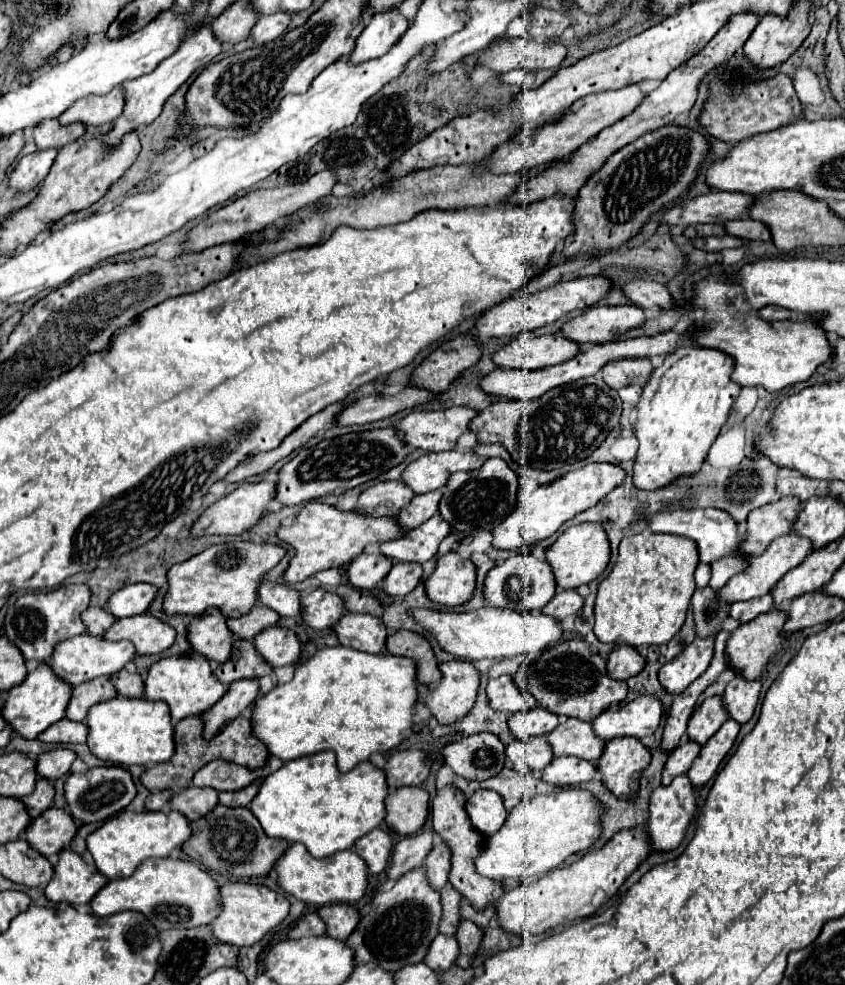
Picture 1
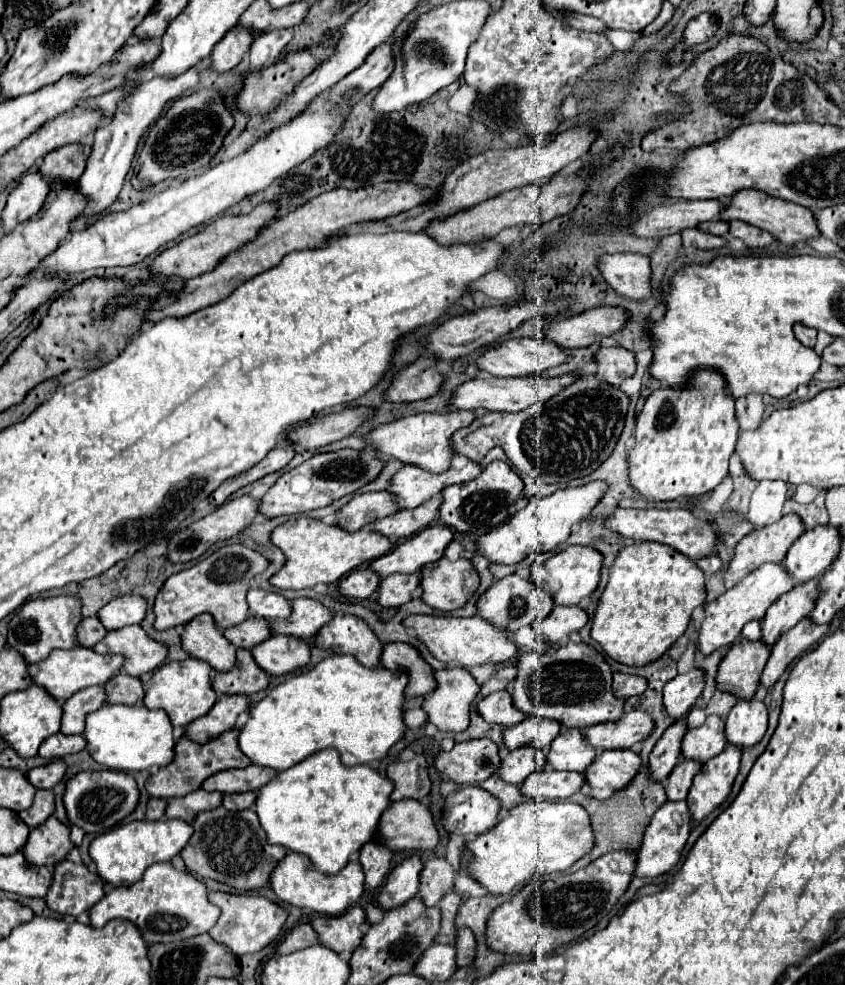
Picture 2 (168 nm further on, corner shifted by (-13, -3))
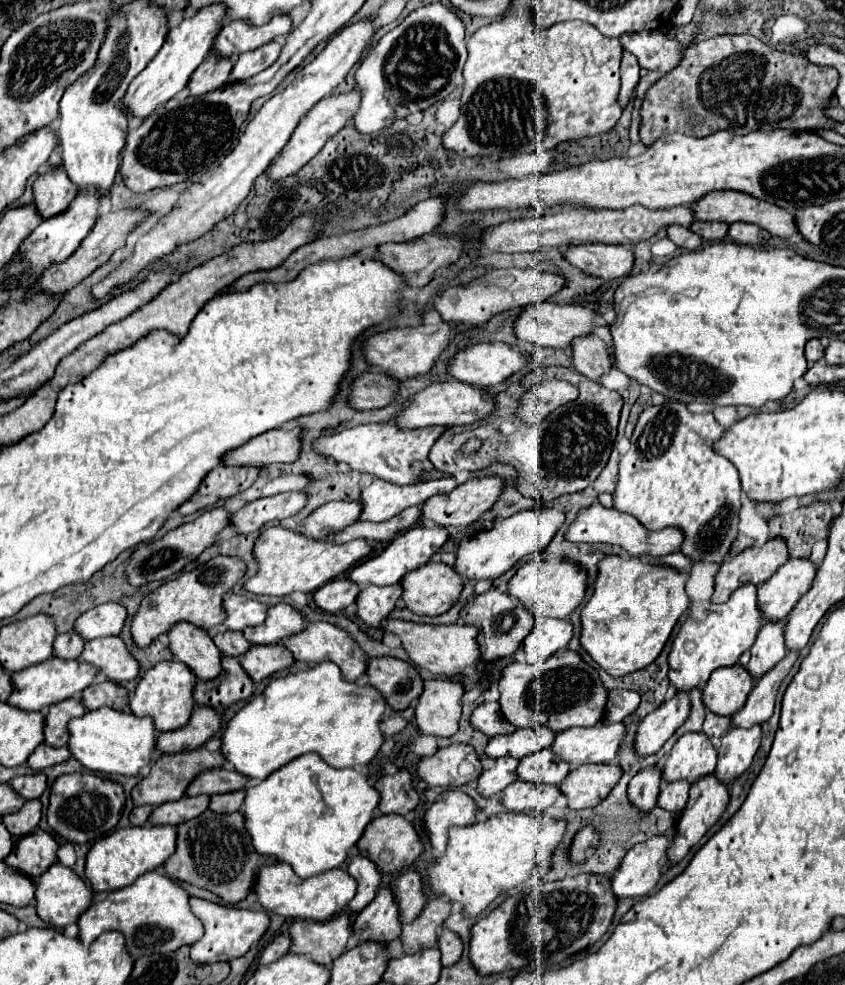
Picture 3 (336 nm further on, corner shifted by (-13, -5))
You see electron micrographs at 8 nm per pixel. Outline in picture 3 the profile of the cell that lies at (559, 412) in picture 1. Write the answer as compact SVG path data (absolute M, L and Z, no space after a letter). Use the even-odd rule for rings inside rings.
M545 368L543 372L545 380L567 380L569 384L577 386L579 398L571 404L555 408L543 424L527 426L523 420L519 420L513 412L519 406L519 398L523 392L527 392L521 384L511 384L505 392L499 392L495 396L497 400L497 412L487 418L483 424L475 422L467 428L447 428L447 432L435 442L435 446L429 452L429 460L433 466L445 474L455 474L455 470L477 470L485 468L495 460L509 462L519 470L519 486L517 490L523 496L533 496L533 500L539 502L551 502L557 496L571 492L571 490L583 490L587 488L605 468L609 454L613 450L613 442L617 436L617 424L619 424L619 412L623 408L623 398L607 390L605 386L591 382L589 378L583 378L579 372L573 372L569 368ZM479 438L483 446L473 454L463 454L461 448L467 440Z

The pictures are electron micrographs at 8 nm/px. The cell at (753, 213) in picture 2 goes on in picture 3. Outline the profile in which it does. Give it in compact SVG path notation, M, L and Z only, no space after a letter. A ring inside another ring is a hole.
M725 190L725 192L711 192L709 196L703 196L697 204L695 204L695 218L697 220L709 220L709 222L727 222L727 224L733 224L733 222L751 222L751 224L757 224L761 226L763 230L771 232L773 236L779 236L779 238L789 238L793 234L797 234L799 230L795 228L795 216L789 214L787 210L783 208L775 208L773 204L765 202L765 200L757 200L755 196L747 196L745 192L731 192L731 190Z

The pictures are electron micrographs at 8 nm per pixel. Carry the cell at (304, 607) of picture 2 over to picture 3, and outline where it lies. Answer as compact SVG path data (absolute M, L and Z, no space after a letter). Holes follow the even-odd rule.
M275 604L269 608L267 620L259 626L245 628L243 634L253 644L277 644L307 626L307 616L291 604Z

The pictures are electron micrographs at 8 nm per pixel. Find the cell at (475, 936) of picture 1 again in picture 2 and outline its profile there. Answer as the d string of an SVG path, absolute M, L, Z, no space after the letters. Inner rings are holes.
M459 928L455 938L455 962L457 966L469 966L475 960L475 936L469 928Z

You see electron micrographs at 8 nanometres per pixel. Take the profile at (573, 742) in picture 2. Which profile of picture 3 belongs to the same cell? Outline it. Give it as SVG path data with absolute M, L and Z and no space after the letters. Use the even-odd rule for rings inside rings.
M545 748L545 750L539 750L537 754L533 754L533 758L529 758L529 760L523 758L517 772L519 772L521 780L531 776L533 782L561 784L567 778L567 772L571 772L571 766L563 764L563 760L555 760L555 752L551 752L551 748ZM525 762L531 762L531 766ZM527 770L529 770L529 774L527 774Z

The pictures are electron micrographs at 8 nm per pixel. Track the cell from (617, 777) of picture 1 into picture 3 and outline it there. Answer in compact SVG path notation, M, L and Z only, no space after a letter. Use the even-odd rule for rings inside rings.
M583 764L563 780L561 792L567 794L569 808L593 808L609 796L619 776L623 776L619 764Z

